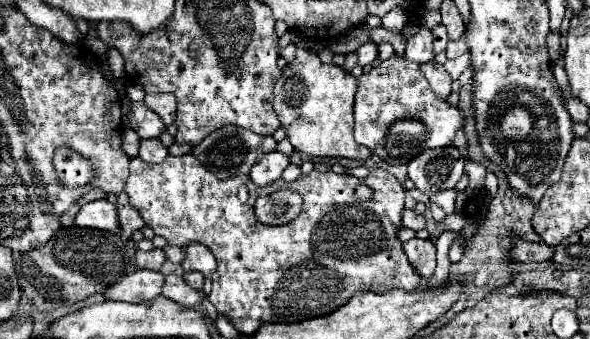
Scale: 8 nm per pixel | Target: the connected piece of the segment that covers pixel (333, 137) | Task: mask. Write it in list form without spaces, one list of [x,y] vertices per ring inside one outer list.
[[[297,47],[293,63],[289,63],[275,83],[273,109],[285,129],[291,145],[313,157],[347,157],[365,161],[371,151],[353,139],[353,99],[357,79],[339,65],[325,65],[317,53]]]

